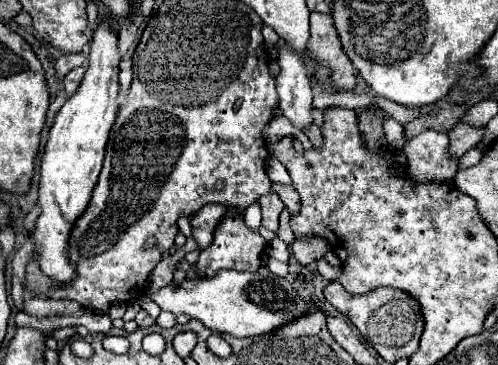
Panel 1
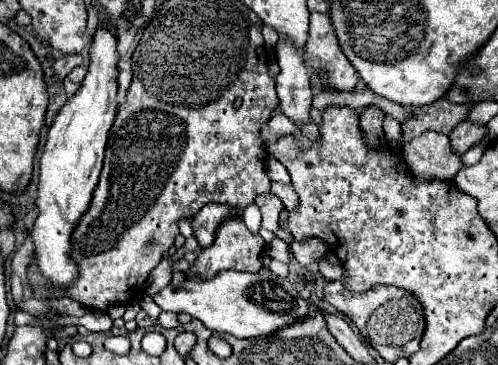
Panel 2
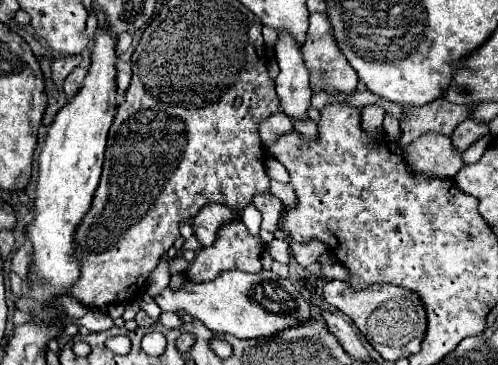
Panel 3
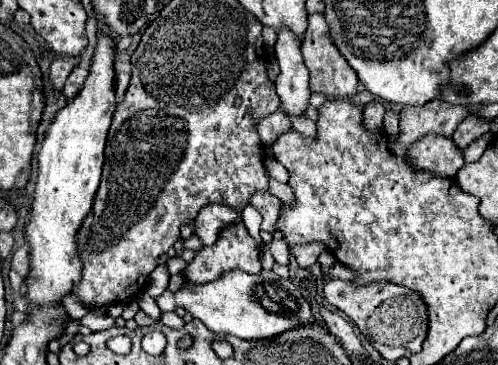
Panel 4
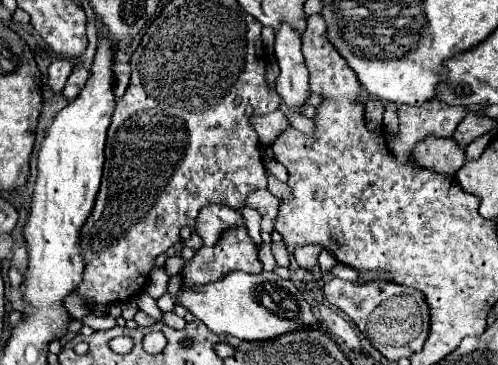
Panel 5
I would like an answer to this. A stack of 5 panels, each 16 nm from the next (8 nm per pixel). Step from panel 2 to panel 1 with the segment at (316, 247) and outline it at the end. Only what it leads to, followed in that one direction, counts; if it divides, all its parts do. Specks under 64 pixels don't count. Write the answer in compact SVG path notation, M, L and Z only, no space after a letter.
M310 236L308 240L294 240L292 242L292 254L294 254L294 258L302 266L308 266L308 264L316 262L328 250L330 250L328 248L328 242L326 240L320 240L320 238L314 238L314 236Z

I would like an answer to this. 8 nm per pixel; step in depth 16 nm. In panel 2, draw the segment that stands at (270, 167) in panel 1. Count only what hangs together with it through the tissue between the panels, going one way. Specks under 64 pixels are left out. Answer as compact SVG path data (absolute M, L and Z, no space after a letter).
M268 158L266 160L266 172L270 176L270 180L276 180L276 182L282 182L282 184L290 184L290 176L288 176L288 170L276 160L276 158Z

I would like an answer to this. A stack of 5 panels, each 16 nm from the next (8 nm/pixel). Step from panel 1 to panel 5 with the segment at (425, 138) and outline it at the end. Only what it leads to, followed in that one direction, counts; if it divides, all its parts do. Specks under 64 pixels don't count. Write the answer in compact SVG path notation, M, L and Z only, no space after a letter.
M430 136L428 140L416 144L416 152L412 154L414 160L424 168L456 174L460 164L464 164L464 152L464 146L460 146L456 140L436 140Z

